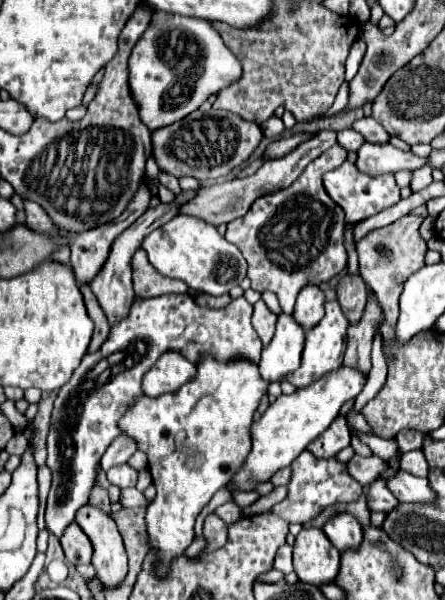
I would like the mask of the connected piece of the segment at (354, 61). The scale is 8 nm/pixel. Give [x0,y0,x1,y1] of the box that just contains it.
[345,40,365,82]

